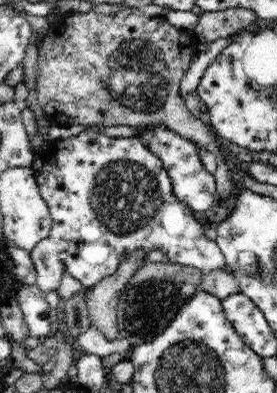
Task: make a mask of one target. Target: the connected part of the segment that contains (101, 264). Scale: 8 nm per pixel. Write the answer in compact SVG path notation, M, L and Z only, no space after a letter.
M83 131L66 139L47 140L41 147L37 148L34 153L34 161L32 162L32 170L35 174L35 181L40 195L43 200L48 204L50 215L52 216L52 226L50 235L44 238L40 243L37 243L30 250L30 257L34 262L37 274L36 274L36 285L45 293L57 291L60 287L60 280L63 278L62 272L66 270L73 278L76 278L85 287L94 287L99 284L103 278L115 274L119 262L133 250L161 250L166 262L179 263L180 265L193 266L198 268L204 273L211 272L211 270L228 270L231 269L227 266L225 261L225 255L221 252L216 241L210 240L205 236L203 226L195 219L194 211L189 208L184 202L181 202L172 191L172 182L167 175L167 171L163 168L163 161L155 156L150 148L147 148L138 138L133 137L107 137L99 132L95 131Z

